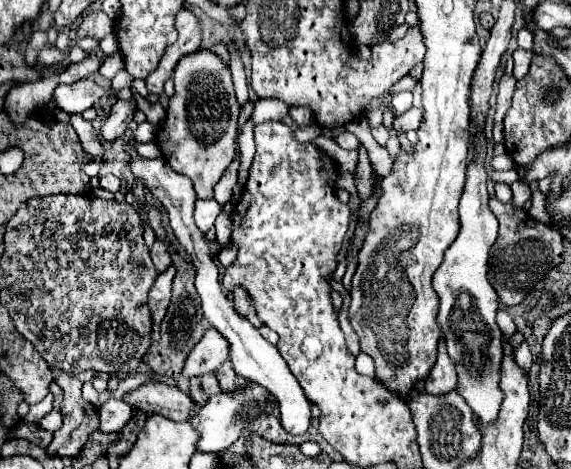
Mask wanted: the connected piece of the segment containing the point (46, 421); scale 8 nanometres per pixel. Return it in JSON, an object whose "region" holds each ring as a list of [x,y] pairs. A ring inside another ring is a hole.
{"region":[[[52,410],[50,414],[46,414],[46,416],[40,420],[40,426],[46,428],[46,430],[50,430],[50,432],[56,432],[56,430],[62,426],[62,414],[56,412],[56,410]]]}

